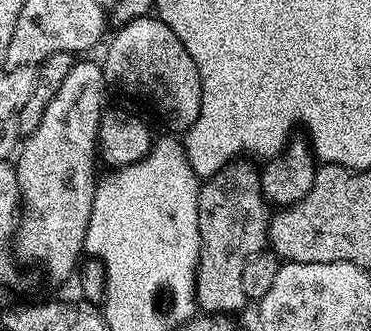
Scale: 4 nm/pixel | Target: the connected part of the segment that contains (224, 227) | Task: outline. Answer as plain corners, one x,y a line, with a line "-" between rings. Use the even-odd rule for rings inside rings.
239,158
209,177
198,190
198,229
200,230
200,254
194,275
194,299
197,307
206,314
235,314
248,304
244,294
244,266
268,244
272,219
271,205
262,193
262,177
251,161

